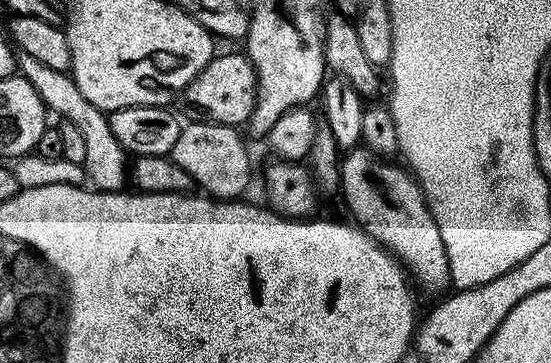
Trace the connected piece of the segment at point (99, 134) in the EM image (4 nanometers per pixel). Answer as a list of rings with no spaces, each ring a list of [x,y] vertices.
[[[29,54],[19,55],[18,70],[22,77],[36,89],[38,96],[44,101],[45,107],[53,115],[61,114],[62,117],[69,118],[73,128],[80,133],[80,138],[84,141],[82,165],[91,185],[100,192],[123,191],[125,189],[124,181],[127,183],[130,178],[130,158],[114,136],[108,123],[108,114],[99,110],[94,104],[90,104],[90,100],[86,100],[86,96],[82,96],[82,92],[78,92],[76,81],[72,78],[71,73],[46,68],[46,64],[38,64],[38,60],[34,60],[34,56]]]

